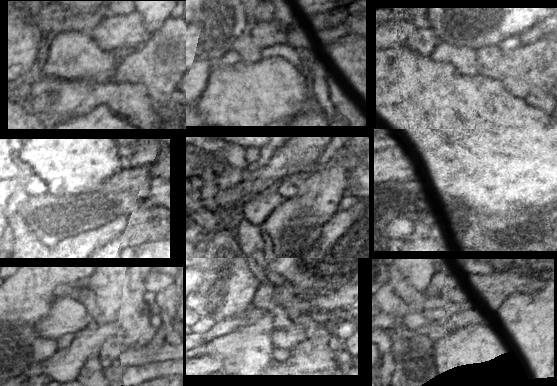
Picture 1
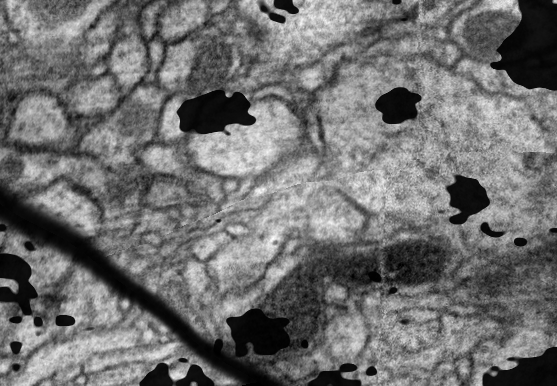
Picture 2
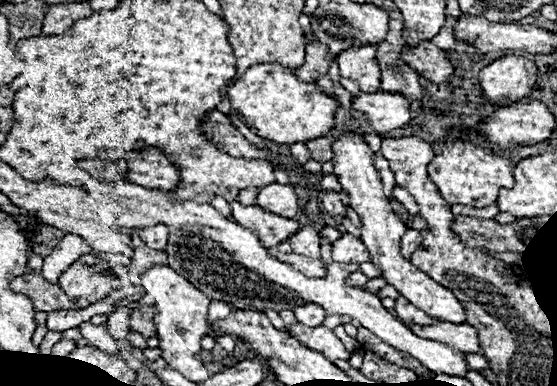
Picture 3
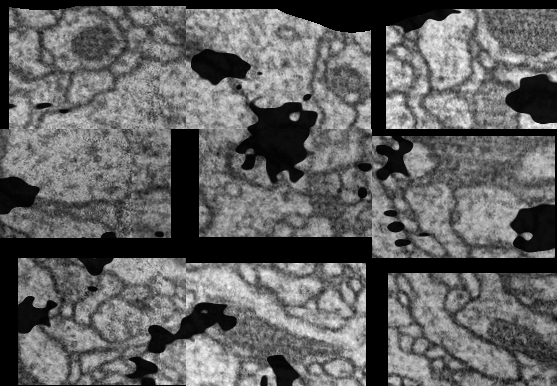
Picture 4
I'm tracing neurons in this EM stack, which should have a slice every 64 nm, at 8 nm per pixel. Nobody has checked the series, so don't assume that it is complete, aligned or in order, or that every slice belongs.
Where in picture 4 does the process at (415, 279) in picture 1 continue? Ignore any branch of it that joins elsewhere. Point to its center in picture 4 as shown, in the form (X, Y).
(205, 374)

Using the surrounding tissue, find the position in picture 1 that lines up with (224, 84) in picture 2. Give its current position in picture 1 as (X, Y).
(231, 45)

